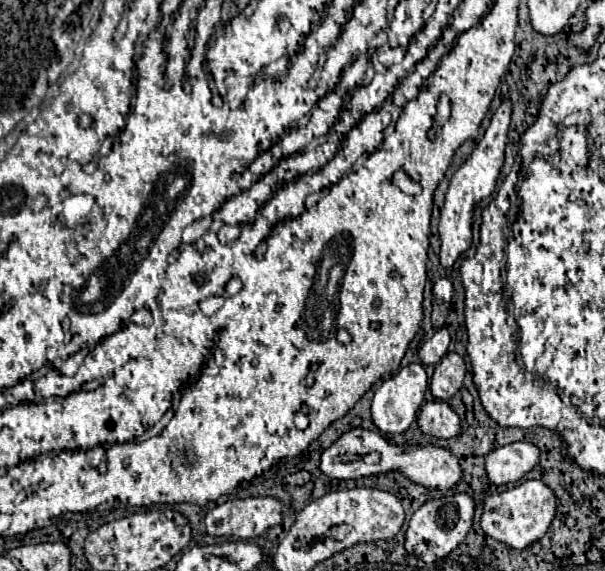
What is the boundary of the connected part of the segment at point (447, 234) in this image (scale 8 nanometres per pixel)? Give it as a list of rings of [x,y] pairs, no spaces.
[[[503,102],[497,112],[491,118],[491,124],[485,132],[485,136],[477,142],[475,150],[471,156],[465,160],[465,164],[453,174],[445,198],[445,206],[441,210],[441,222],[439,222],[439,238],[441,238],[441,266],[443,268],[453,268],[457,258],[469,250],[471,246],[471,224],[473,224],[473,210],[475,204],[479,204],[483,198],[491,196],[497,184],[499,170],[505,160],[505,144],[507,144],[507,130],[509,130],[509,120],[511,120],[511,102]]]

